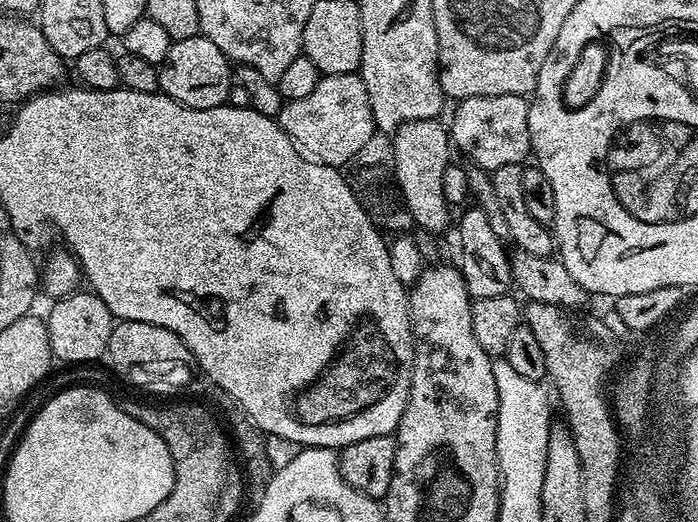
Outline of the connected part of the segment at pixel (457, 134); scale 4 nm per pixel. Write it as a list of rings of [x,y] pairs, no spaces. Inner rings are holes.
[[[514,94],[471,96],[459,101],[452,112],[450,139],[455,151],[466,156],[475,167],[491,174],[498,166],[523,165],[532,151],[528,100]]]

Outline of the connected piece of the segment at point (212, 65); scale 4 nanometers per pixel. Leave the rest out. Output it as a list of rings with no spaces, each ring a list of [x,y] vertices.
[[[202,34],[173,42],[170,54],[166,54],[158,71],[160,91],[177,100],[179,104],[206,110],[228,103],[228,95],[234,83],[233,65],[222,54],[222,50],[218,50],[218,46],[214,46],[214,42],[210,42]]]

